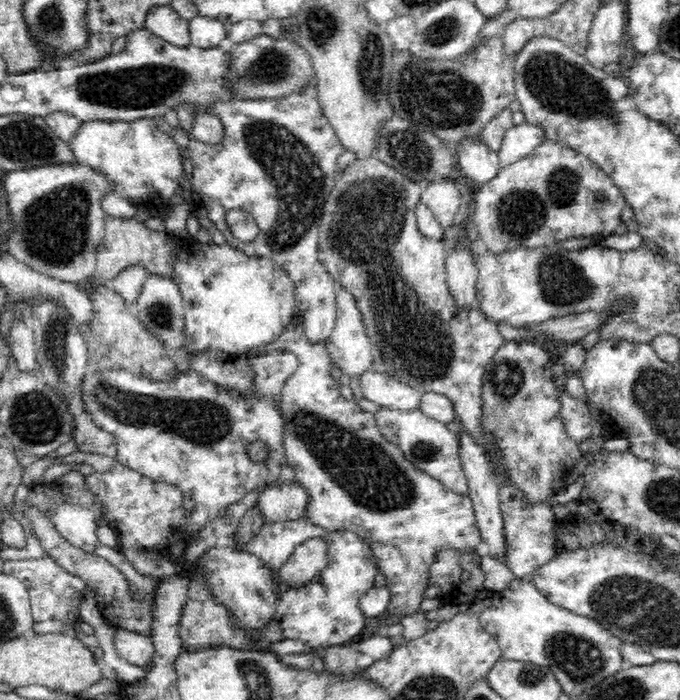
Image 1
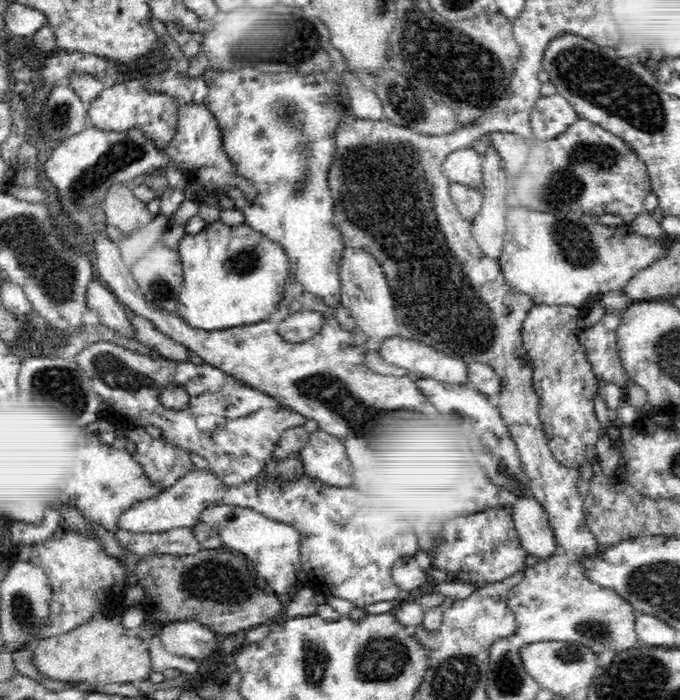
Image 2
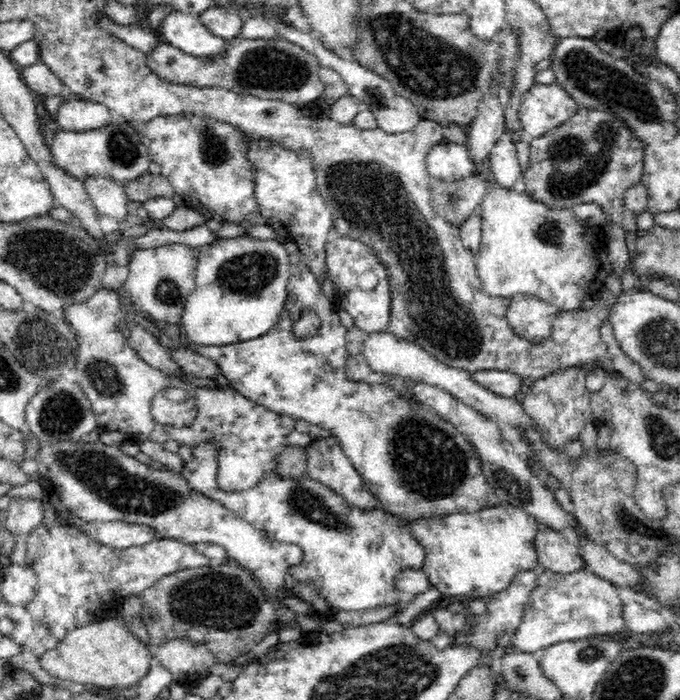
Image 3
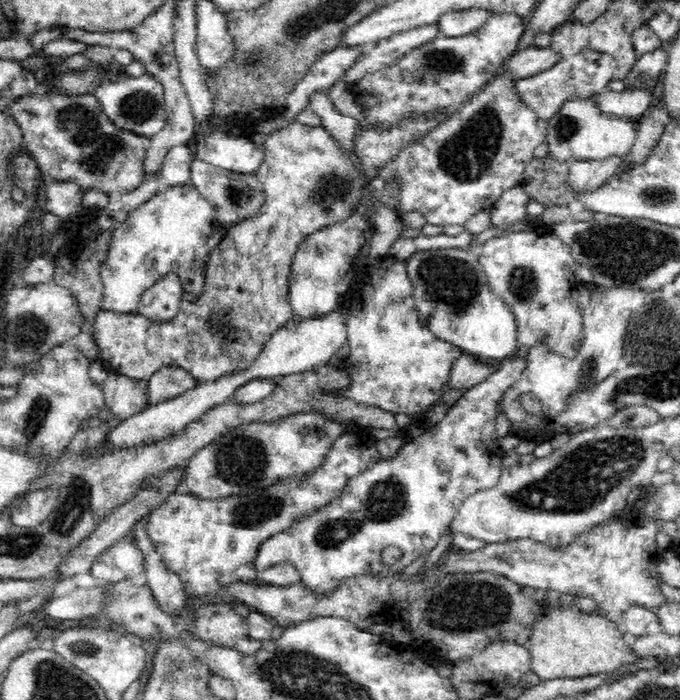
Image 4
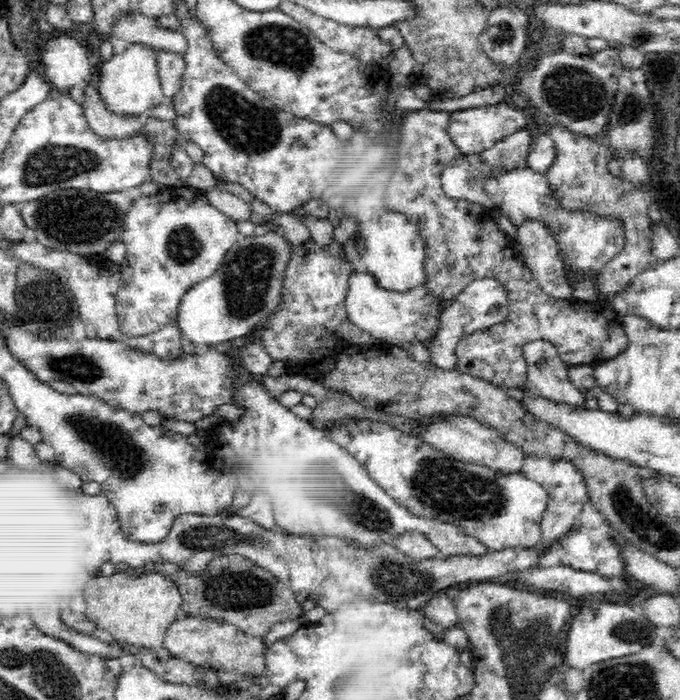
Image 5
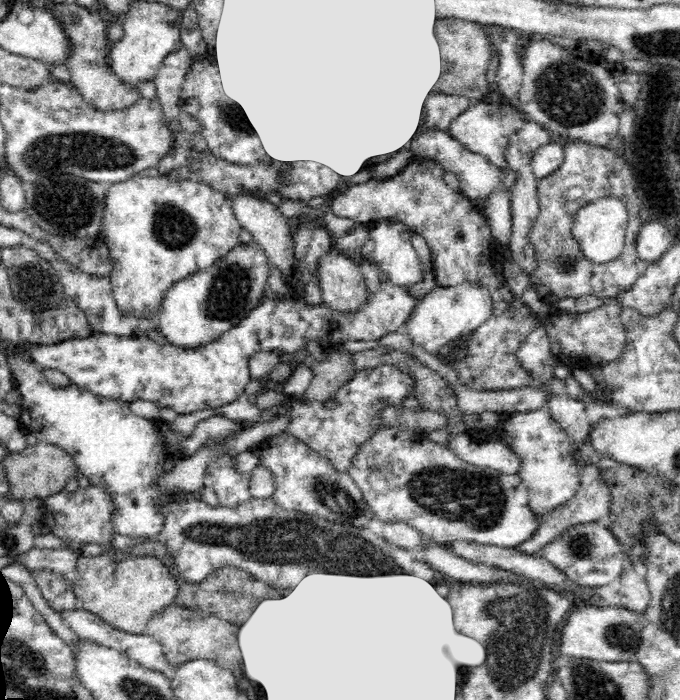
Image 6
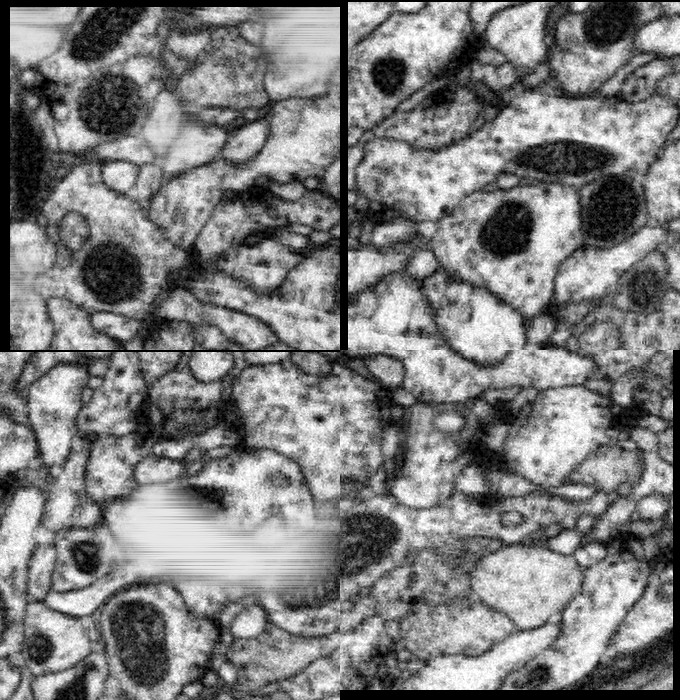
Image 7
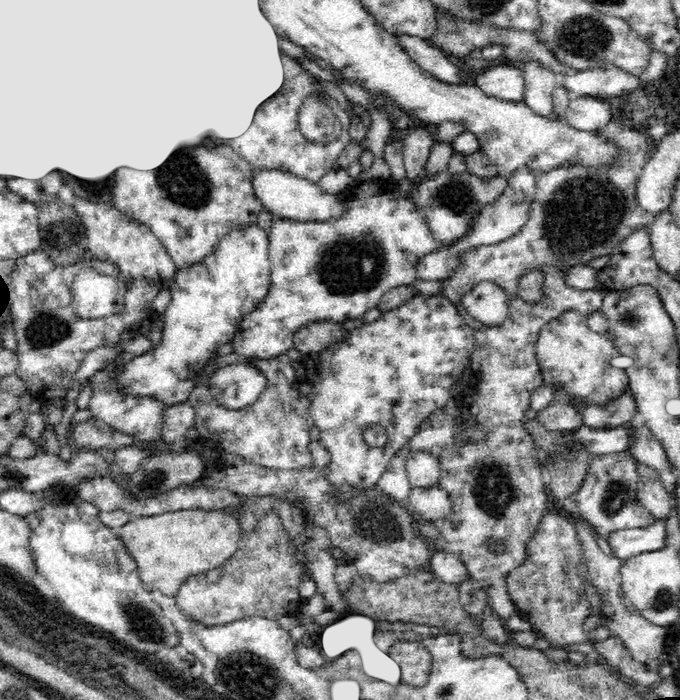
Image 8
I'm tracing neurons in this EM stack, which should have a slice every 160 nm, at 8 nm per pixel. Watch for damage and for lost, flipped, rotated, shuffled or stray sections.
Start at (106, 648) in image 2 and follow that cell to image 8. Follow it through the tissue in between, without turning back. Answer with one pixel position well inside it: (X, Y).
(169, 547)

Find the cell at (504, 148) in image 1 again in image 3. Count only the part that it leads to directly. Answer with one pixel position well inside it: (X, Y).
(545, 107)

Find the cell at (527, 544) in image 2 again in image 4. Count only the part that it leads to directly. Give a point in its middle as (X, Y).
(119, 562)

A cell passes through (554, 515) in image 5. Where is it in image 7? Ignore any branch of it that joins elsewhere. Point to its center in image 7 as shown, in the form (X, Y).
(108, 467)

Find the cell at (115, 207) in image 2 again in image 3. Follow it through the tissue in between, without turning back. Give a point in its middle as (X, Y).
(109, 198)

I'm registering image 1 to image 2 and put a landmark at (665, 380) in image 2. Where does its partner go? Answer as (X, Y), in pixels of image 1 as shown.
(634, 402)

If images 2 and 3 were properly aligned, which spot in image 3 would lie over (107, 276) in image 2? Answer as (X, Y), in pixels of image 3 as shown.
(110, 288)

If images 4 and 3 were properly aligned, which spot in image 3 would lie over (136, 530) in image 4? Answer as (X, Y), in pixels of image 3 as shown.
(553, 529)

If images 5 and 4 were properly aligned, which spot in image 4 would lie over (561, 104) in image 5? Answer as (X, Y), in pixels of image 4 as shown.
(148, 117)

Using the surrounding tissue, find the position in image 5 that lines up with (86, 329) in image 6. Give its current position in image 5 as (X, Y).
(96, 335)

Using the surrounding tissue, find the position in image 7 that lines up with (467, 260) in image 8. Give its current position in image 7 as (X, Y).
(235, 316)

